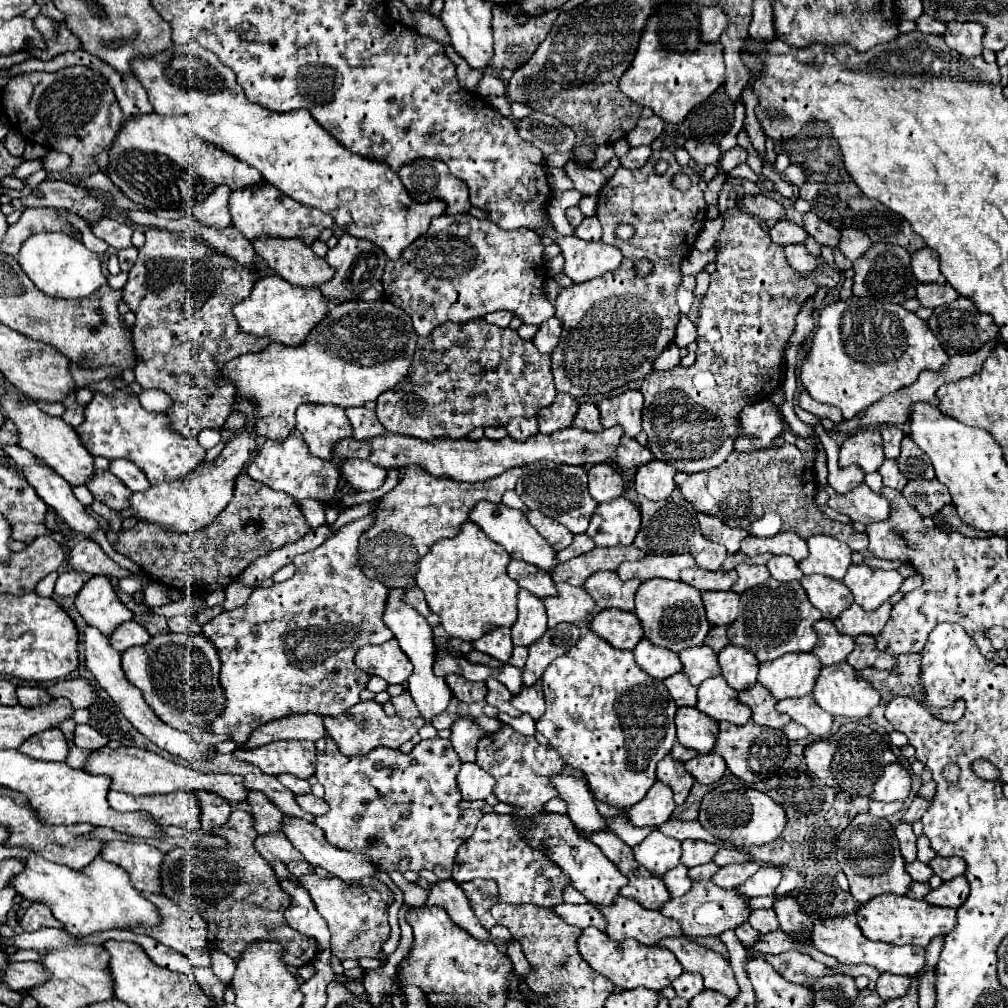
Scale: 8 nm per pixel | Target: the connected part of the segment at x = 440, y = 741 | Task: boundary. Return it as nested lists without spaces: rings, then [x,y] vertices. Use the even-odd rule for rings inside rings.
[[[440,736],[432,740],[422,740],[412,752],[404,754],[400,750],[390,750],[378,746],[364,754],[362,758],[344,758],[338,752],[338,746],[330,738],[320,738],[316,742],[318,764],[316,778],[324,786],[324,800],[330,804],[330,810],[324,816],[318,816],[314,824],[324,830],[326,840],[342,850],[356,850],[370,856],[384,872],[420,872],[432,870],[440,880],[452,878],[452,864],[458,846],[474,832],[478,820],[484,816],[482,810],[462,810],[460,792],[456,788],[456,774],[460,770],[460,758],[454,754],[450,740]]]

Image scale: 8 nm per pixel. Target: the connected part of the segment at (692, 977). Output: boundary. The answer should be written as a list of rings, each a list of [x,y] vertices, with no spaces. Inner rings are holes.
[[[684,972],[682,976],[678,976],[674,982],[672,982],[672,988],[676,990],[676,994],[684,1000],[692,1000],[698,992],[704,990],[704,984],[702,984],[702,976],[700,974],[690,974],[690,972]]]

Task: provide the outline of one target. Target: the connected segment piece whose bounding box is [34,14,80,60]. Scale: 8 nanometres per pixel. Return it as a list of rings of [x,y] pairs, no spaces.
[[[42,14],[34,18],[34,26],[42,32],[44,40],[46,40],[46,50],[42,56],[46,56],[44,60],[50,60],[58,54],[64,54],[64,52],[74,52],[80,48],[80,42],[78,38],[64,26],[64,24],[58,24],[58,22],[52,22],[48,18],[44,18]]]

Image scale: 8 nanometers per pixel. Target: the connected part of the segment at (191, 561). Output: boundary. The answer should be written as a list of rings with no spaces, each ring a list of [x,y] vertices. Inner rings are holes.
[[[242,472],[236,478],[236,488],[234,488],[234,496],[232,496],[230,504],[218,514],[218,518],[210,526],[206,526],[198,532],[180,534],[180,532],[164,532],[158,526],[148,524],[148,522],[138,522],[132,530],[124,530],[124,532],[120,530],[120,542],[114,548],[120,554],[134,560],[146,574],[150,574],[160,584],[166,584],[166,586],[176,588],[180,592],[184,592],[184,588],[186,588],[190,592],[208,594],[212,590],[220,590],[220,588],[226,588],[228,584],[232,584],[234,578],[238,574],[242,574],[242,570],[254,558],[268,554],[272,550],[278,550],[280,546],[284,546],[288,542],[300,540],[308,530],[310,528],[306,526],[306,520],[300,512],[300,506],[294,498],[290,498],[290,494],[270,490],[268,486],[254,482],[246,472]]]

